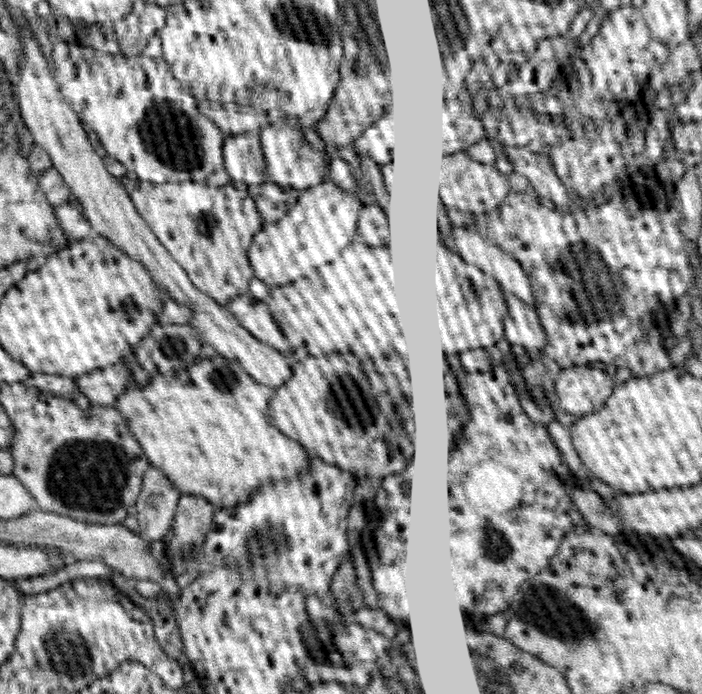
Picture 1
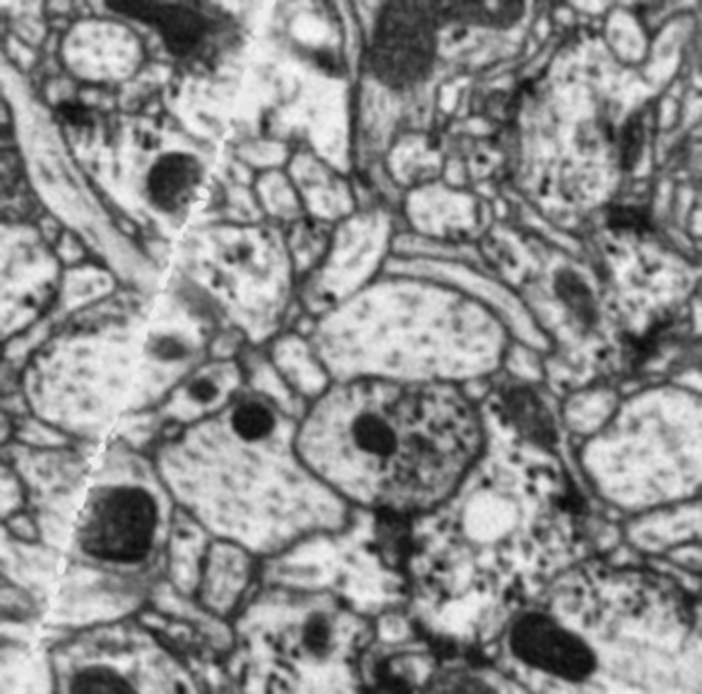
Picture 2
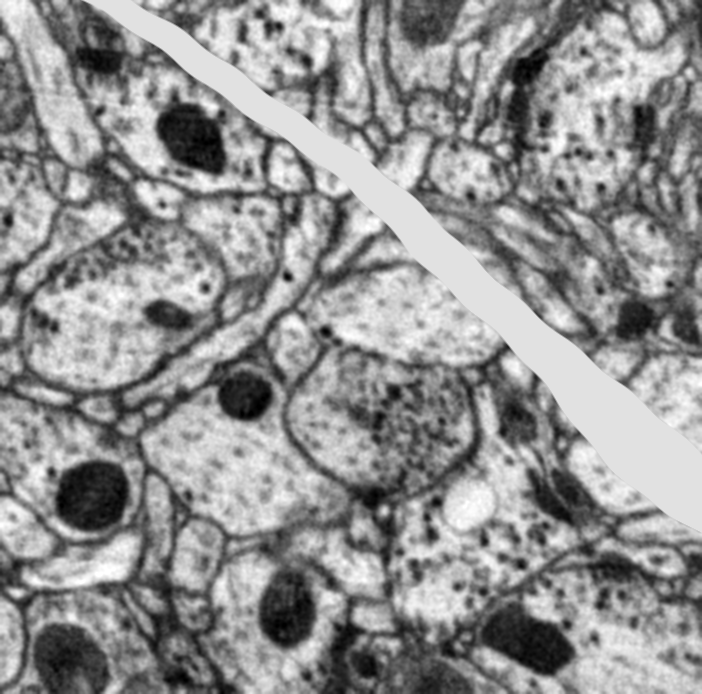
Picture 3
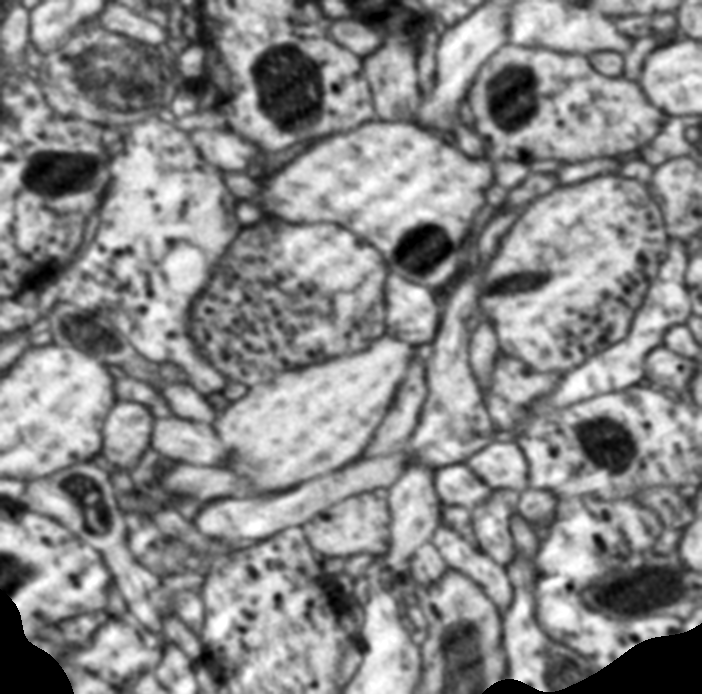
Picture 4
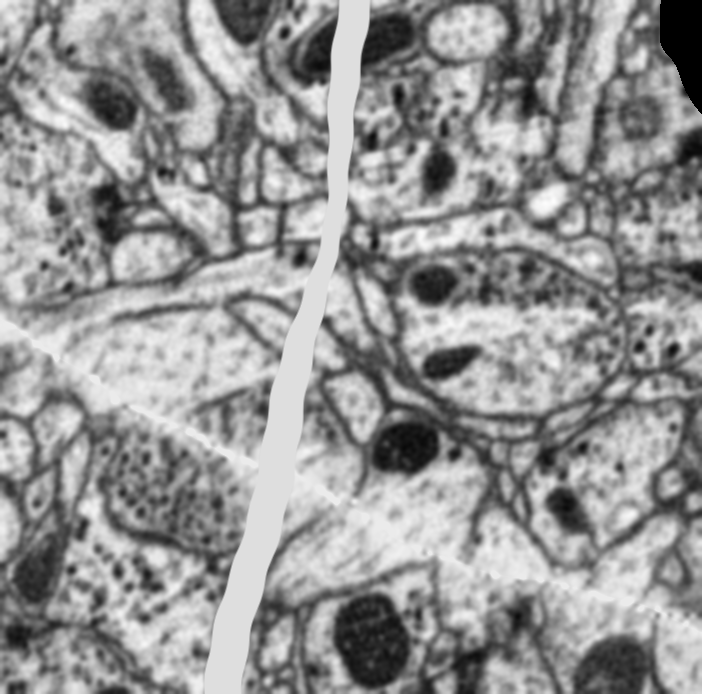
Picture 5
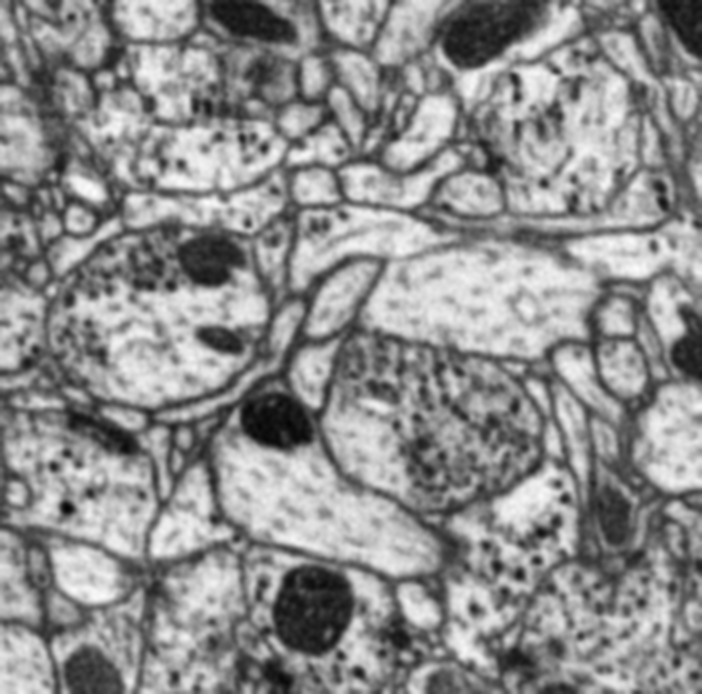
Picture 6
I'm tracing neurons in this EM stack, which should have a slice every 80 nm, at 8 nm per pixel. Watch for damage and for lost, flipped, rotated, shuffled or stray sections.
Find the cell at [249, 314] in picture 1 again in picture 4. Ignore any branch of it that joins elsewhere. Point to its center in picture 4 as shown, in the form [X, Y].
[412, 316]

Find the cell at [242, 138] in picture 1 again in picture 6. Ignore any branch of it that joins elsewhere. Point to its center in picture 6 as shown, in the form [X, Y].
[319, 187]

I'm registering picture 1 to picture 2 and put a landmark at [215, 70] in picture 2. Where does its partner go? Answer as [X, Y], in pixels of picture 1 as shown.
[210, 16]

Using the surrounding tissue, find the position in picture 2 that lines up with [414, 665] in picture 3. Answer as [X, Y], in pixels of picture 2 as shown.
[447, 682]

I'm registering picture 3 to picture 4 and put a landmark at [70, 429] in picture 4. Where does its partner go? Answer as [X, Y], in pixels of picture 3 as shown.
[677, 382]

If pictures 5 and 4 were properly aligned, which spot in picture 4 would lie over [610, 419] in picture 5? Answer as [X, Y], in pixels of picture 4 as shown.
[598, 149]

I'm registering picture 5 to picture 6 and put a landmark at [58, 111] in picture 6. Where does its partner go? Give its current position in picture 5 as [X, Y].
[568, 114]

